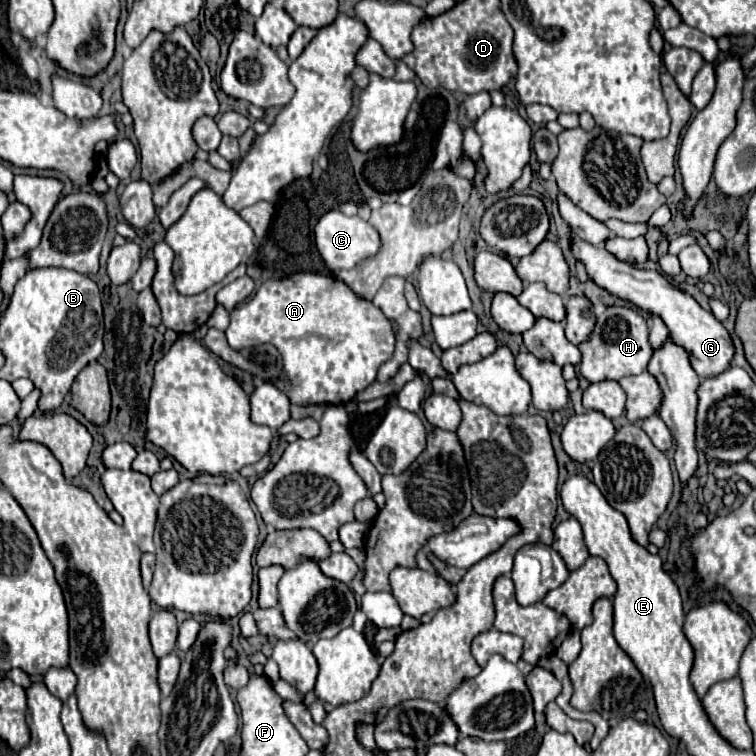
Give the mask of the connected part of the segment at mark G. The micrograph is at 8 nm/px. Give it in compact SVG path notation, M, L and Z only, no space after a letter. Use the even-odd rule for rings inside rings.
M573 242L573 256L577 260L585 262L587 274L601 288L605 288L607 292L611 292L613 296L617 296L621 300L629 300L635 306L661 316L661 320L669 328L673 340L689 352L691 366L701 378L715 378L731 366L735 348L733 348L733 340L731 340L729 332L725 330L725 326L711 312L703 310L693 296L689 296L687 292L683 292L681 288L671 284L663 274L659 274L655 270L641 270L627 262L621 262L613 254L609 254L605 248L597 250L589 242Z

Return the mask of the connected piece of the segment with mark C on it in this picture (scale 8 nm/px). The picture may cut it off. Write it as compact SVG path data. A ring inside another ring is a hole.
M329 210L315 224L315 244L329 270L353 268L357 262L375 256L379 250L377 230L359 216L345 216L341 210Z

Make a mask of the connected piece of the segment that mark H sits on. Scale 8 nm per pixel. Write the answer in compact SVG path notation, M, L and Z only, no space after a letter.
M607 306L605 312L599 316L591 338L587 342L579 344L579 350L583 354L583 360L579 364L579 372L589 382L619 380L623 376L641 374L647 368L649 356L653 354L653 348L649 344L647 320L633 308Z

